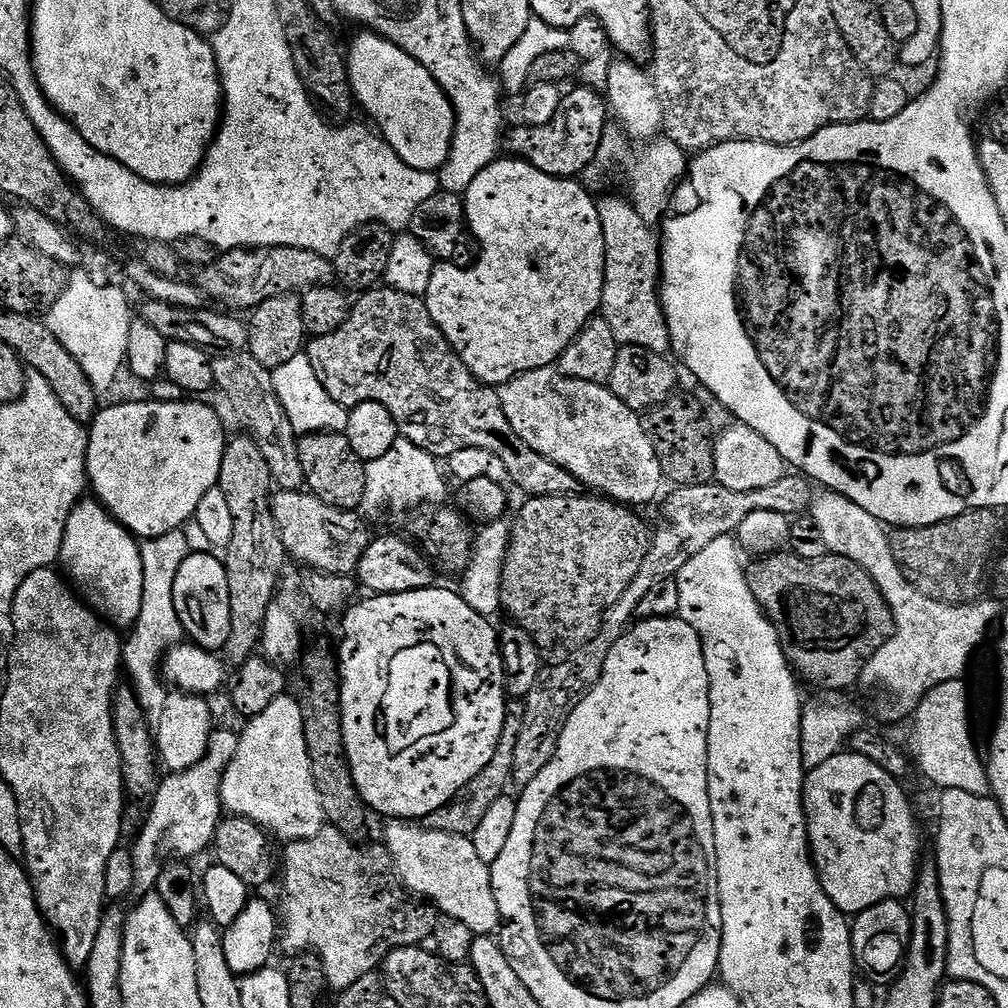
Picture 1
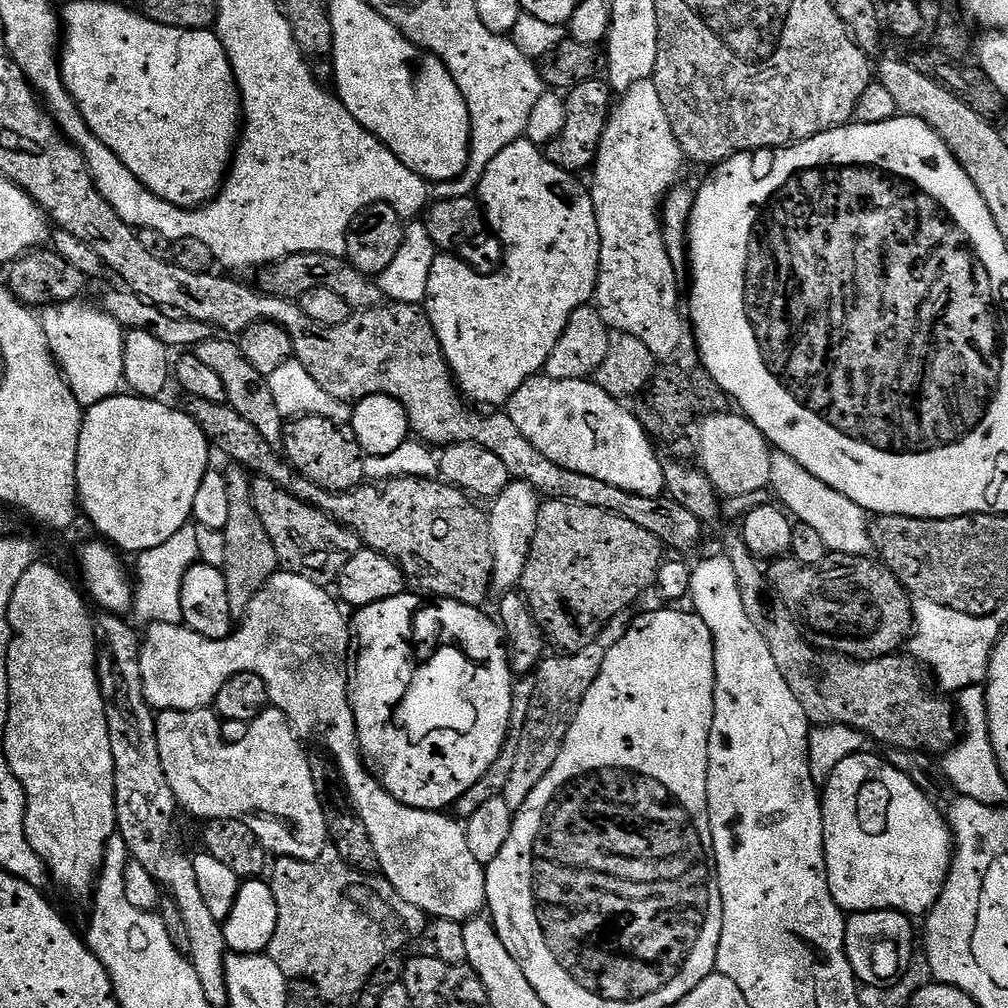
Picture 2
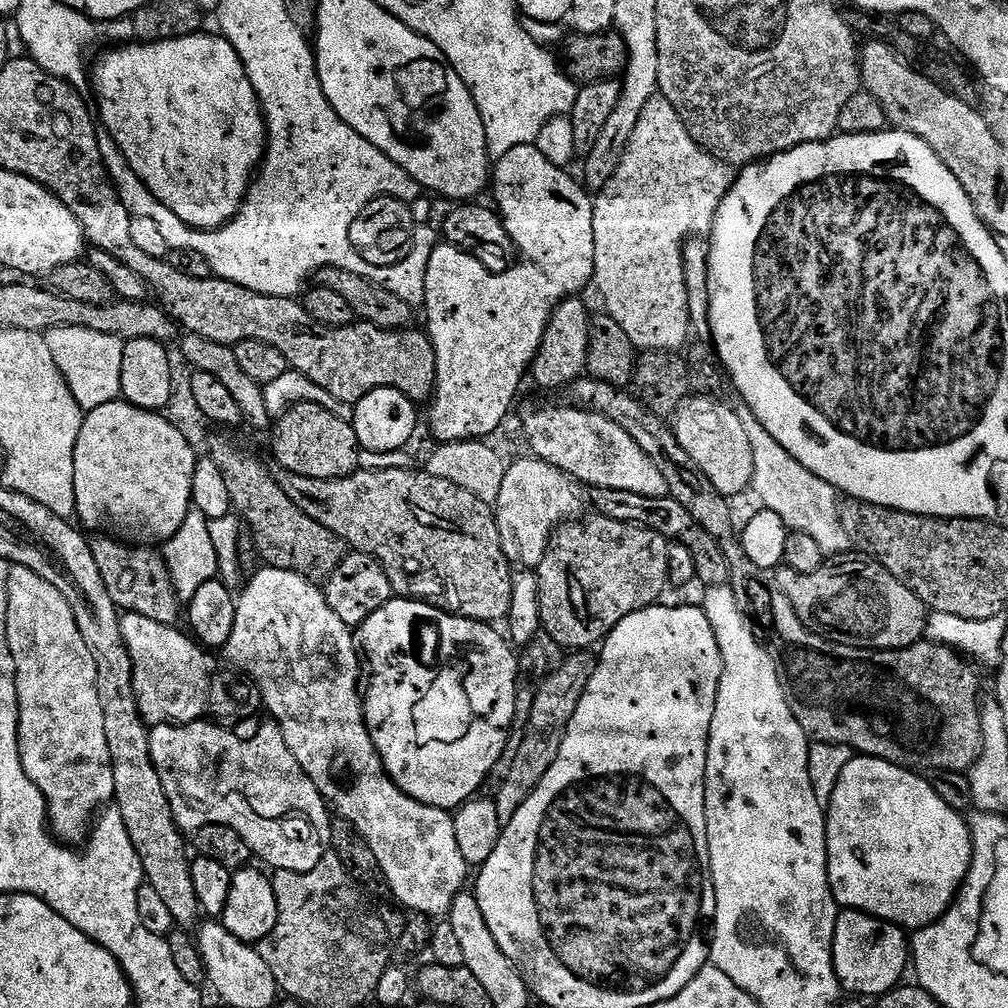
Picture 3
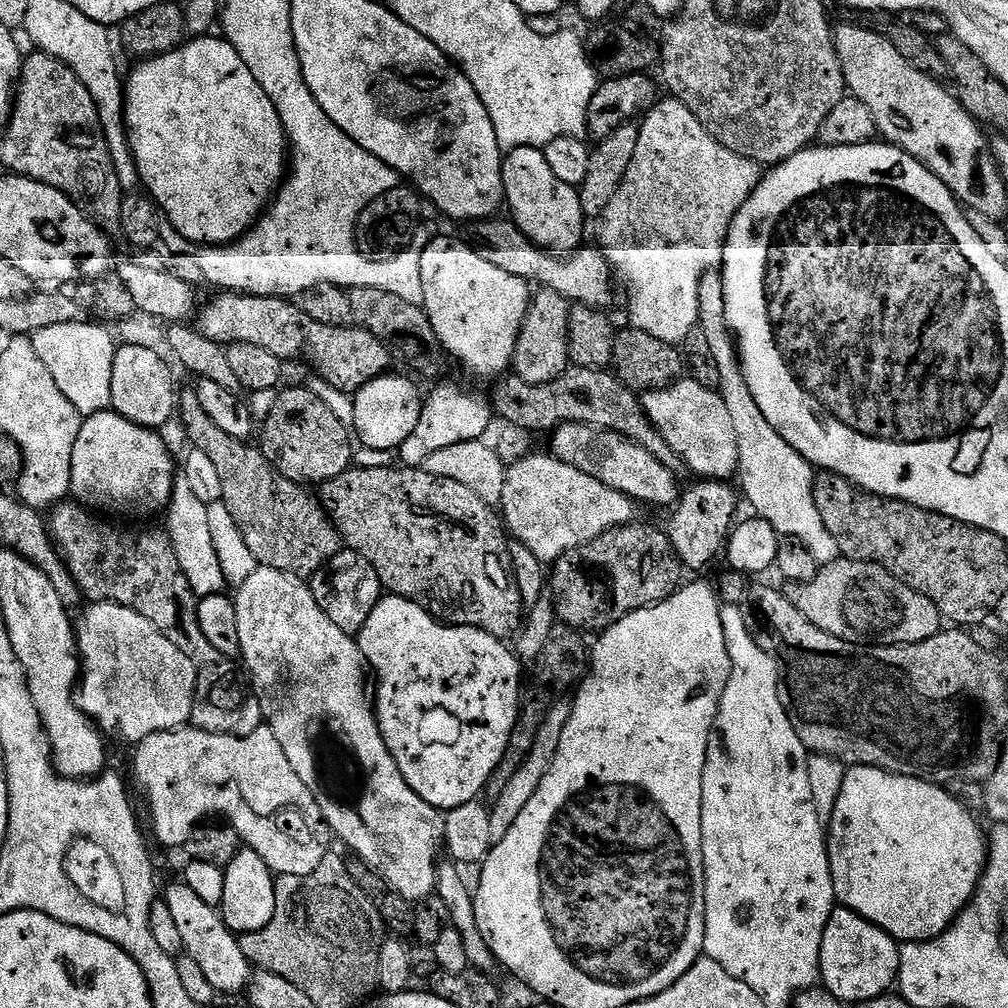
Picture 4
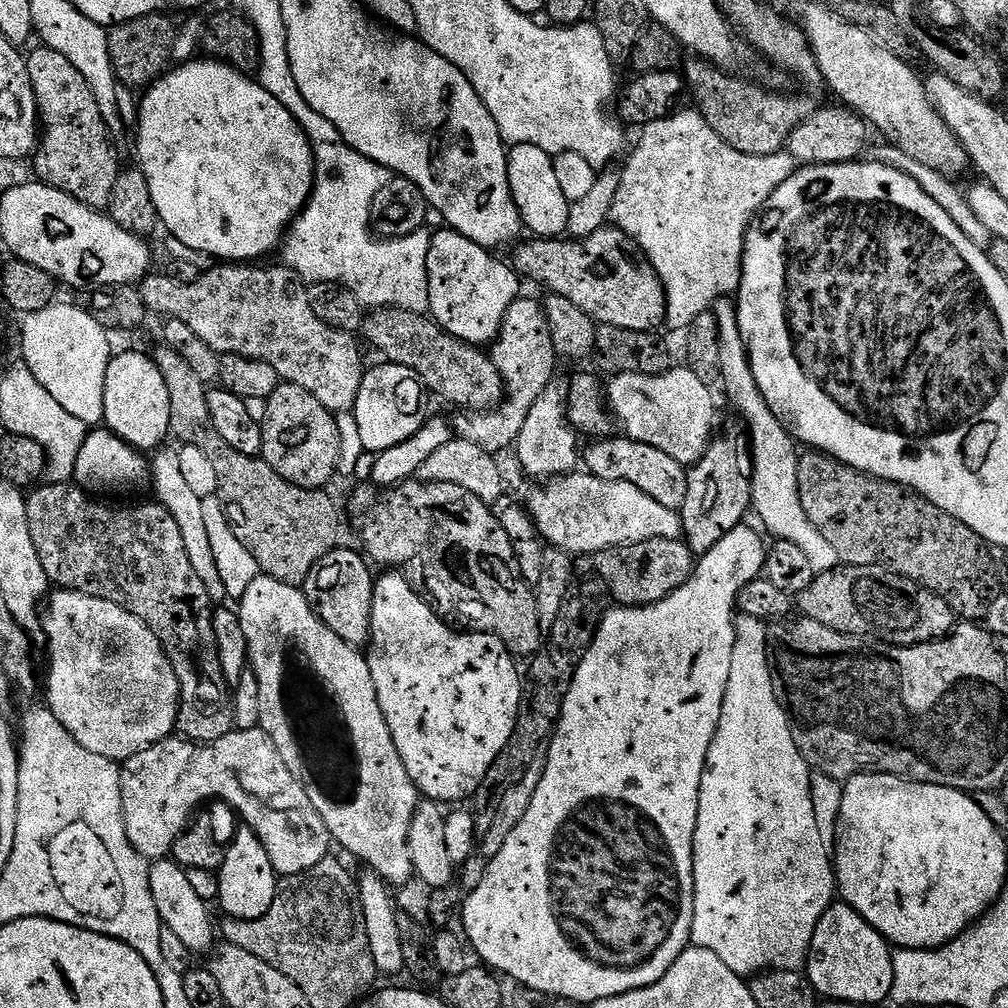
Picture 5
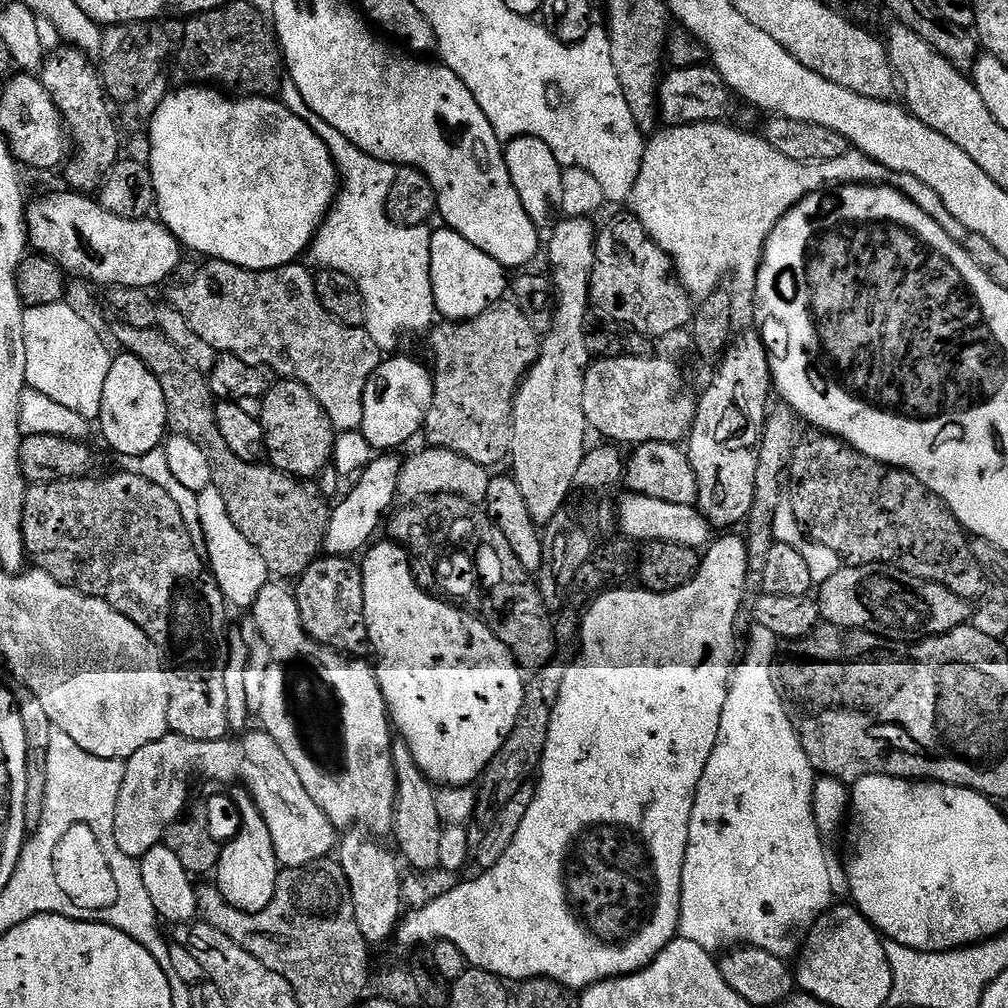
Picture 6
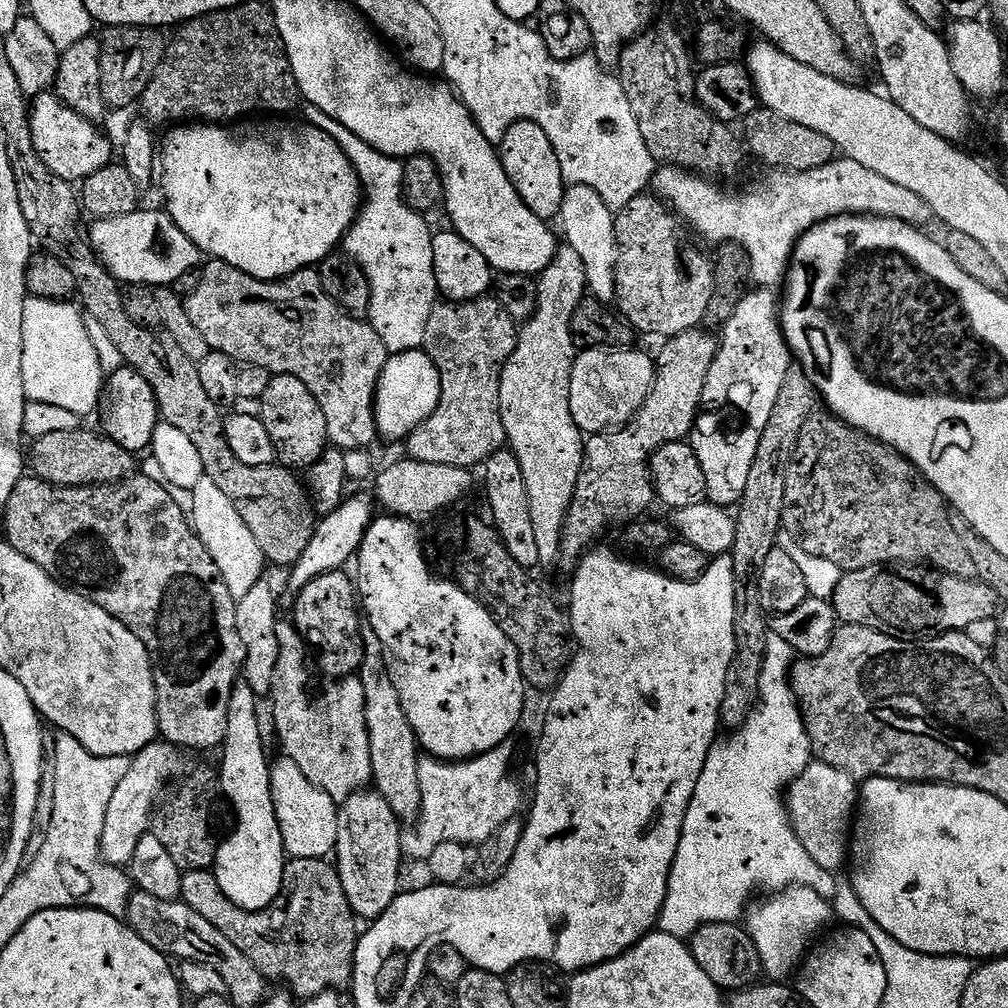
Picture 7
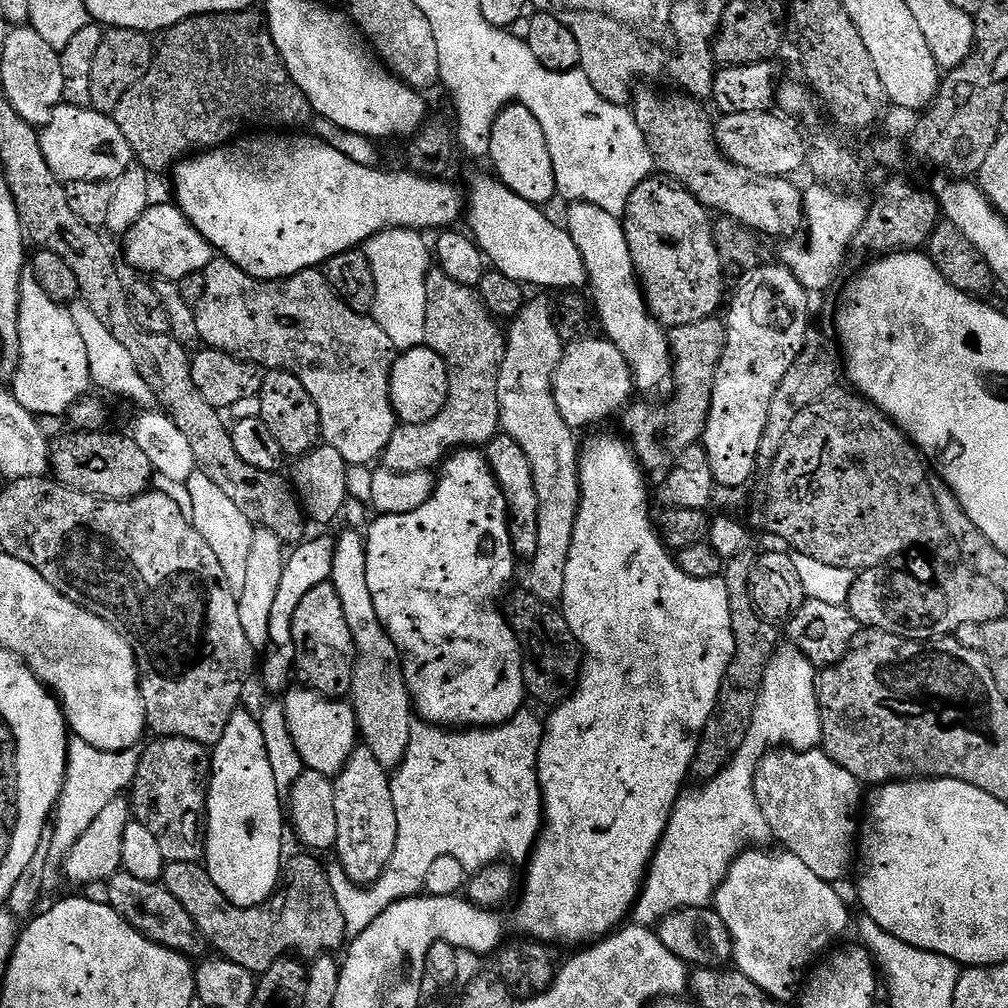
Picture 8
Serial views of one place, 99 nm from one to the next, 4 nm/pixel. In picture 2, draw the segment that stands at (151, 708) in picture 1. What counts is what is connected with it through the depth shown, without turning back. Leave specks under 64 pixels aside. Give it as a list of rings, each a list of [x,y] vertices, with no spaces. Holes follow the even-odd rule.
[[[184,525],[169,542],[137,555],[136,585],[133,593],[133,611],[142,626],[150,624],[181,623],[181,584],[188,570],[199,561],[197,527]]]

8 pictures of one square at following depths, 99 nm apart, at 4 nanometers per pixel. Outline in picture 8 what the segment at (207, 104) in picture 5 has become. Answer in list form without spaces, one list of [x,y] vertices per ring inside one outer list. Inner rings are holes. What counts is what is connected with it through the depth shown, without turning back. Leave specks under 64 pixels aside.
[[[248,134],[235,142],[225,144],[222,148],[213,148],[209,151],[185,158],[176,165],[174,175],[176,175],[176,197],[174,203],[182,210],[189,222],[196,227],[198,234],[206,238],[206,242],[212,244],[213,249],[219,255],[225,256],[234,266],[238,266],[246,274],[250,274],[255,280],[287,280],[289,276],[305,272],[308,268],[319,269],[327,265],[330,258],[334,258],[343,252],[351,252],[359,249],[368,243],[368,239],[384,232],[388,228],[414,228],[425,230],[424,228],[436,228],[435,230],[448,230],[453,227],[456,219],[463,217],[466,212],[466,196],[460,192],[449,181],[444,178],[429,178],[417,176],[411,170],[404,172],[379,172],[379,167],[370,164],[359,164],[354,162],[354,158],[346,158],[342,150],[334,150],[327,142],[320,139],[315,134],[309,136],[296,136],[300,134]]]

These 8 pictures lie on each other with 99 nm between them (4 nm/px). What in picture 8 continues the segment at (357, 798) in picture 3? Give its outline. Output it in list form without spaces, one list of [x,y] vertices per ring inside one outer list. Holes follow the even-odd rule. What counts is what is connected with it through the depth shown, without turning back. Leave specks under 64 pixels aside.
[[[292,686],[283,693],[286,722],[289,723],[290,737],[294,740],[305,769],[329,778],[335,778],[344,771],[346,762],[358,746],[356,711],[351,703],[343,699],[329,700],[311,688]]]

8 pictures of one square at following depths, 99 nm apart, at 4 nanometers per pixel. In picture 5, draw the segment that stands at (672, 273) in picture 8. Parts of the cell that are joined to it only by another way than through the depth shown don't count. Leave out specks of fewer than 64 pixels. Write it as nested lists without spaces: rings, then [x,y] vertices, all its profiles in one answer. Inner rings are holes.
[[[605,226],[594,234],[580,238],[528,238],[525,244],[517,243],[516,257],[510,260],[511,267],[525,281],[533,280],[541,284],[553,296],[570,298],[574,306],[586,310],[586,314],[595,320],[597,325],[609,324],[622,326],[622,330],[651,332],[665,323],[668,314],[668,303],[662,282],[654,266],[646,259],[640,247],[621,228]]]

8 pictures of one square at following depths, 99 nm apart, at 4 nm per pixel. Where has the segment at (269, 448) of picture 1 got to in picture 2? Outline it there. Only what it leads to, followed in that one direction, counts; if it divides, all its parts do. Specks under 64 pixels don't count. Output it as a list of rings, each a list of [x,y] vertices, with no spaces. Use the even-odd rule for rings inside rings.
[[[213,338],[197,344],[194,354],[198,362],[203,362],[207,368],[214,370],[218,378],[222,378],[222,386],[226,386],[226,403],[229,408],[233,408],[246,422],[266,438],[266,442],[271,448],[279,449],[284,443],[285,417],[278,414],[278,406],[274,406],[274,398],[270,394],[270,386],[267,379],[246,362],[242,354],[239,343],[232,338]]]

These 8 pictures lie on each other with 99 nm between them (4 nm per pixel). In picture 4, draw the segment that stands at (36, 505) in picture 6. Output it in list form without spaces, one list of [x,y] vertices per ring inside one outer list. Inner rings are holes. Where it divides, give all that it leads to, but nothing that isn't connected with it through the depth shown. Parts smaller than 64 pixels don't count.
[[[65,502],[56,505],[50,512],[50,531],[52,539],[56,541],[66,563],[68,569],[72,572],[72,577],[76,580],[81,593],[85,597],[89,596],[89,601],[103,602],[106,604],[121,604],[130,610],[134,610],[138,614],[142,614],[142,618],[146,618],[146,622],[150,622],[158,631],[160,631],[166,638],[170,638],[170,642],[174,642],[174,646],[178,646],[178,650],[182,650],[186,655],[195,662],[197,666],[196,674],[196,701],[192,704],[192,719],[190,721],[191,727],[198,730],[206,730],[210,734],[232,734],[235,726],[238,723],[238,718],[241,712],[242,697],[240,698],[240,688],[236,685],[236,672],[232,669],[233,661],[225,658],[221,652],[214,650],[214,646],[210,646],[210,642],[206,642],[206,634],[202,634],[202,626],[198,622],[198,610],[196,605],[198,603],[197,596],[194,590],[191,589],[190,582],[187,581],[186,574],[183,573],[182,566],[179,565],[178,554],[175,553],[171,538],[167,531],[160,530],[160,532],[127,532],[124,528],[115,528],[107,519],[96,521],[89,509],[75,503]]]

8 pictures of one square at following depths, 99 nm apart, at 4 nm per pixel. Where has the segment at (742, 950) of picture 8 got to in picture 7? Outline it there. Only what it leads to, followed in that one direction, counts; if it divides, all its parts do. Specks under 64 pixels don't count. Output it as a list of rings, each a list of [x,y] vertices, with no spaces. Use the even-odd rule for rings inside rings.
[[[803,886],[783,888],[781,892],[771,893],[764,899],[768,900],[762,901],[756,909],[753,907],[747,913],[746,930],[752,935],[760,955],[763,975],[769,981],[784,982],[789,979],[788,975],[792,976],[801,967],[814,941],[825,931],[824,923],[832,916],[832,908],[828,905],[831,903],[814,890]]]

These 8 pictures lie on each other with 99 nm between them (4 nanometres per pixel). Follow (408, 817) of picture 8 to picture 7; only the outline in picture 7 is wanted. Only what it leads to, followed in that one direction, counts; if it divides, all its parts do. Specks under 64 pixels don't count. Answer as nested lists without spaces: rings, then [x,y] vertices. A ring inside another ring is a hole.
[[[511,743],[499,744],[481,756],[453,762],[421,755],[418,780],[422,790],[420,814],[414,821],[412,833],[405,835],[402,848],[413,861],[427,861],[428,855],[442,842],[458,842],[469,846],[485,844],[506,822],[521,815],[524,796],[512,777]]]

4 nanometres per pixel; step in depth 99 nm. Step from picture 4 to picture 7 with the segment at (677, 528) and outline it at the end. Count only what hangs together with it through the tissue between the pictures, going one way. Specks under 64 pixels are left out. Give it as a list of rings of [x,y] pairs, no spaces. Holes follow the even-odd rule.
[[[761,287],[752,291],[742,298],[738,310],[734,310],[734,318],[726,322],[719,337],[716,357],[710,366],[710,374],[706,374],[700,411],[696,414],[696,425],[692,427],[690,437],[694,454],[698,454],[698,462],[702,462],[702,474],[706,474],[708,500],[726,509],[739,505],[743,498],[746,478],[749,477],[750,468],[754,465],[762,432],[766,429],[770,414],[773,413],[774,402],[781,392],[788,369],[794,364],[792,350],[788,347],[780,325],[781,301],[777,293],[771,288]]]

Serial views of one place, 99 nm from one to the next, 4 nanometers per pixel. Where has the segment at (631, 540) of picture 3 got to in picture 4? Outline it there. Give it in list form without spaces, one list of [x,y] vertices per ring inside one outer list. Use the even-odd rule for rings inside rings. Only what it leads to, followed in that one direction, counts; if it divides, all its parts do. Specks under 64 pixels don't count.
[[[633,522],[623,528],[612,528],[608,532],[602,533],[598,538],[594,538],[585,547],[575,548],[573,552],[568,552],[561,556],[554,565],[556,577],[553,575],[550,580],[551,587],[556,587],[554,591],[554,599],[556,602],[556,615],[561,625],[567,626],[572,630],[579,630],[581,633],[589,634],[588,632],[596,632],[595,634],[603,633],[604,629],[612,624],[617,624],[622,618],[626,618],[631,612],[637,612],[643,608],[651,608],[653,604],[661,604],[674,595],[681,587],[680,572],[682,573],[682,565],[676,556],[676,552],[672,549],[672,543],[668,540],[667,531],[656,528],[639,528],[639,523]]]

